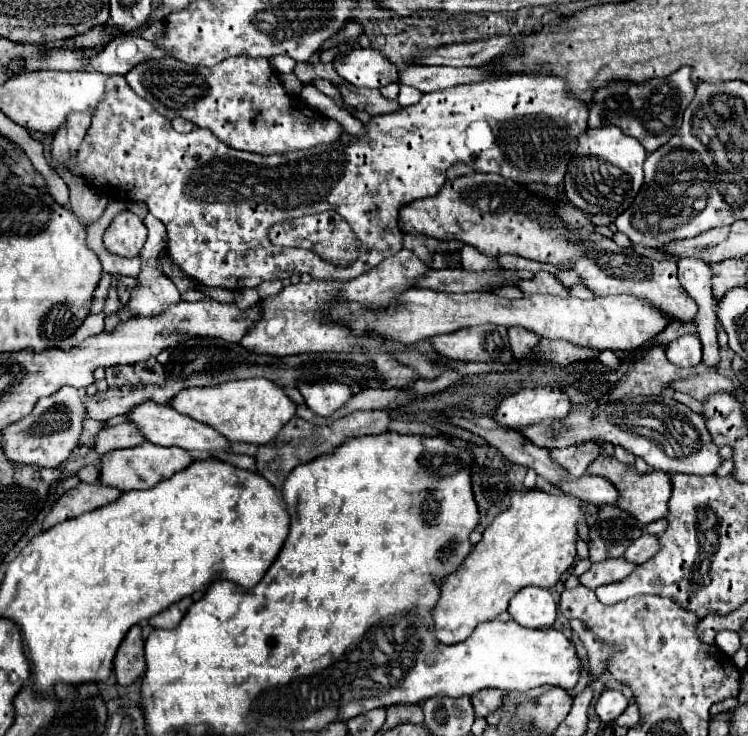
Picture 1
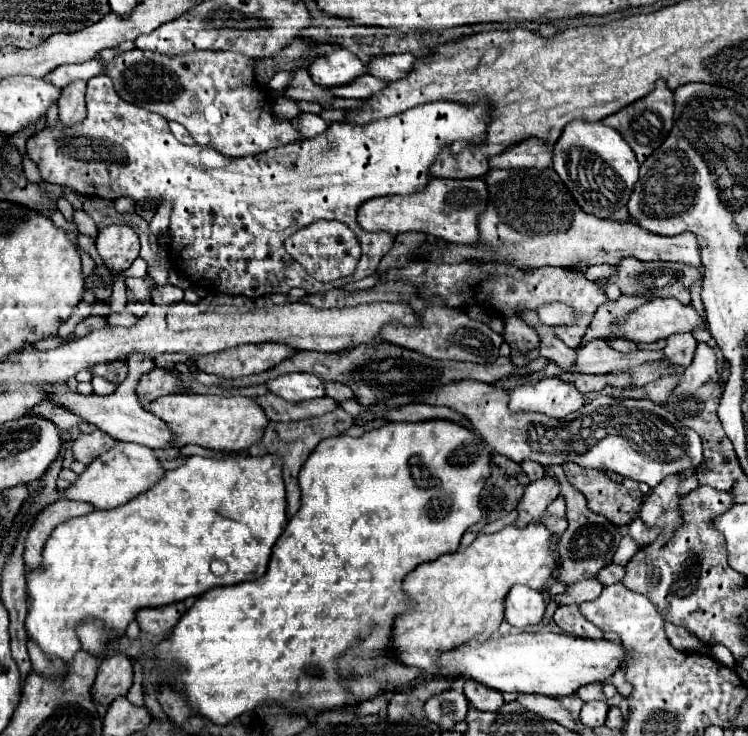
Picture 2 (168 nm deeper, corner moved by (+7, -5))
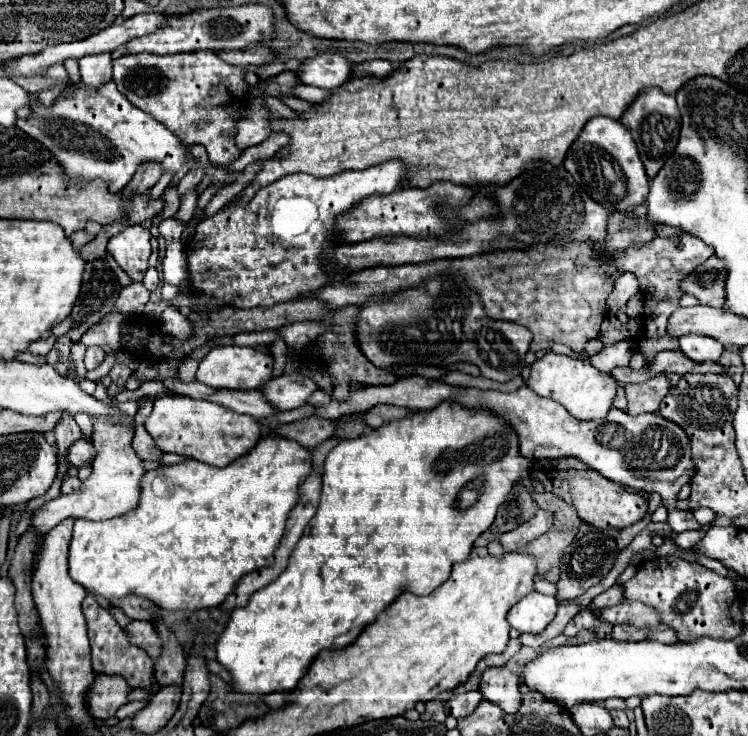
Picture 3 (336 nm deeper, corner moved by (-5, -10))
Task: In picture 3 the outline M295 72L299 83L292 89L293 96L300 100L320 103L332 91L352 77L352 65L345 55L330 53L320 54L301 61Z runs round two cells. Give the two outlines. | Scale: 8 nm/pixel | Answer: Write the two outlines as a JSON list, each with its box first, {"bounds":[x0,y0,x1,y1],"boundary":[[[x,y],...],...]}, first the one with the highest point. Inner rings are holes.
[{"bounds":[295,52,353,91],"boundary":[[[327,52],[301,63],[295,74],[299,83],[308,86],[334,91],[353,76],[353,63],[345,55]]]},{"bounds":[291,83,332,103],"boundary":[[[298,83],[298,85],[292,89],[291,94],[294,94],[293,96],[300,100],[320,103],[325,98],[328,98],[328,96],[331,96],[332,91]]]}]

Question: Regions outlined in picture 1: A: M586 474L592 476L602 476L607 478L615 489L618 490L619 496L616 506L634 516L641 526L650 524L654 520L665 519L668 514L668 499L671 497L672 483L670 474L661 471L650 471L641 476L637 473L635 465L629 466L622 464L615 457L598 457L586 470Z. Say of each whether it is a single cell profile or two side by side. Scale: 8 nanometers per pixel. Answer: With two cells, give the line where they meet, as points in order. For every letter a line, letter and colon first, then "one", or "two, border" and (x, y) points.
A: one

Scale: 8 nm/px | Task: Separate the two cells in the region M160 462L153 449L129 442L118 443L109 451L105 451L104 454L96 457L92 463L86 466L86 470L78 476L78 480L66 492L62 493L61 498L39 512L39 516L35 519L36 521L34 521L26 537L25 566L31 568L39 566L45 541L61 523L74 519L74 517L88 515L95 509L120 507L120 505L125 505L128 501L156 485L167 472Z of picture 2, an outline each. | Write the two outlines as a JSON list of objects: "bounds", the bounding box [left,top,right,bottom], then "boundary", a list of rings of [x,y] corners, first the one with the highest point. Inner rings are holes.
[{"bounds":[62,443,167,509],"boundary":[[[118,443],[89,463],[86,470],[78,476],[78,480],[62,493],[62,497],[92,503],[95,509],[120,507],[148,491],[164,478],[167,471],[160,462],[154,450],[149,447],[137,443]]]},{"bounds":[24,497,95,568],"boundary":[[[65,497],[58,498],[39,512],[39,516],[28,532],[25,541],[24,563],[25,566],[35,568],[41,563],[41,551],[50,533],[61,525],[74,519],[92,513],[95,508],[92,503],[73,501]]]}]

